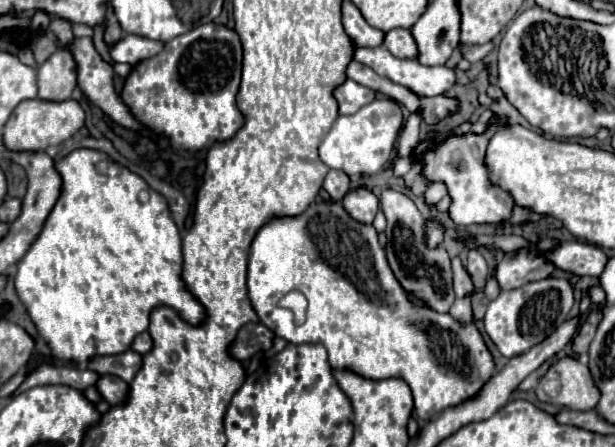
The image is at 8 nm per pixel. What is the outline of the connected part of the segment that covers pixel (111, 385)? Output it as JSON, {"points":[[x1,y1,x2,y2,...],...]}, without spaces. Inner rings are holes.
{"points":[[111,374,99,376,99,380,97,380,95,386,97,386,99,394,101,394,111,406,121,404,121,402,125,400,127,388,129,388,129,384,127,384,125,380,121,380,121,378,117,378,117,376,111,376]]}

